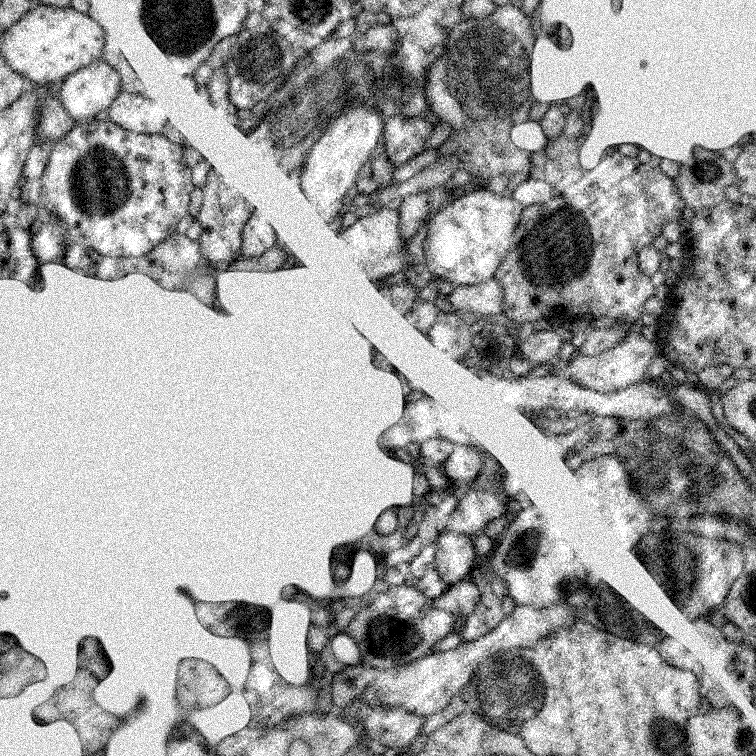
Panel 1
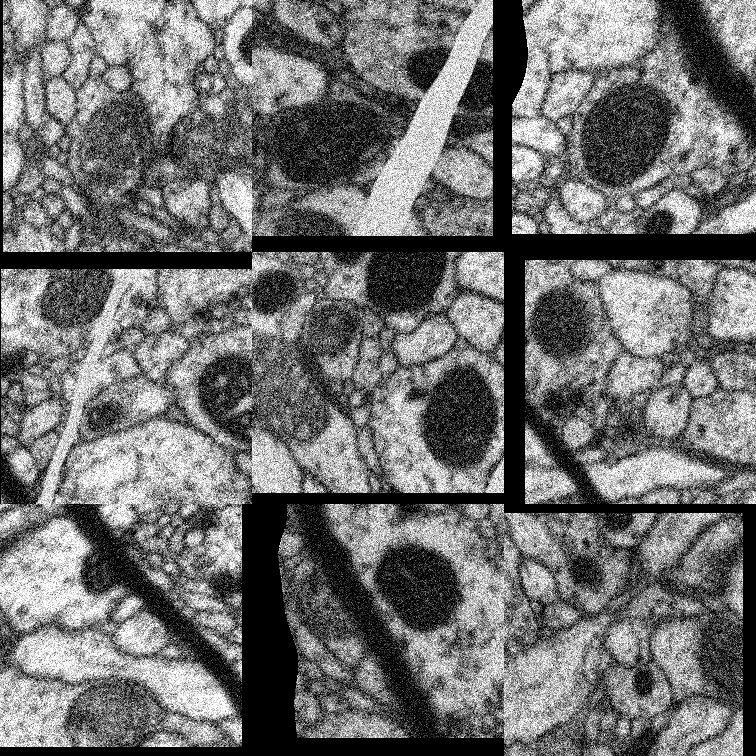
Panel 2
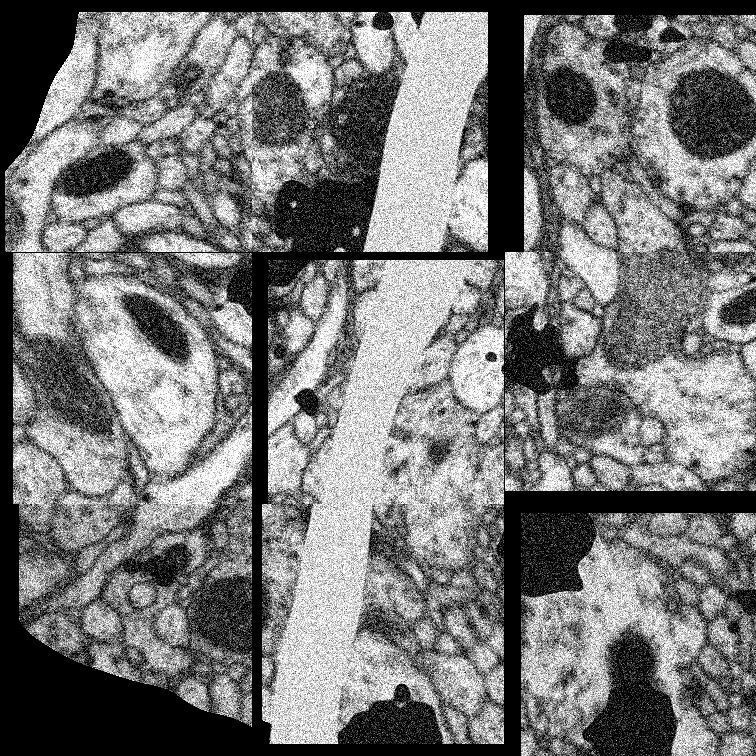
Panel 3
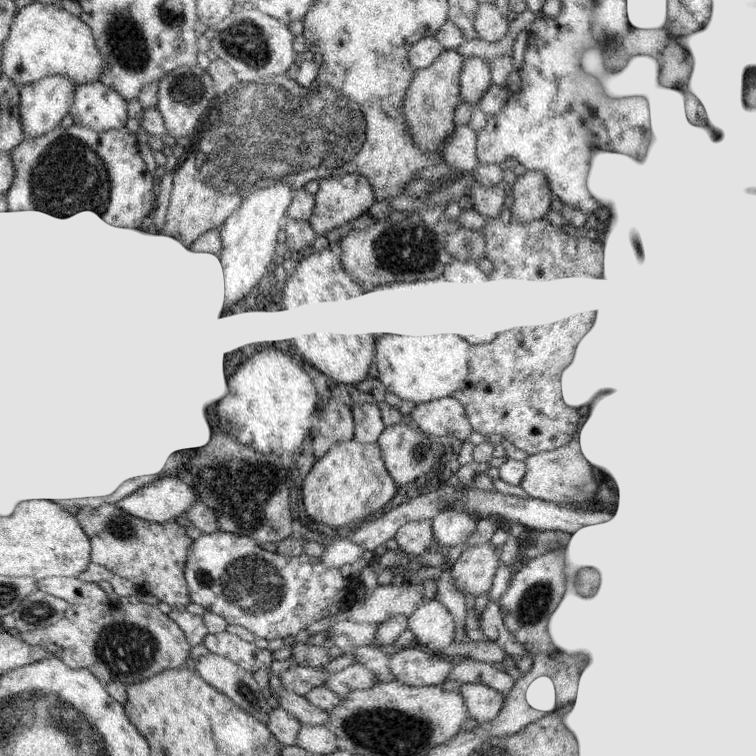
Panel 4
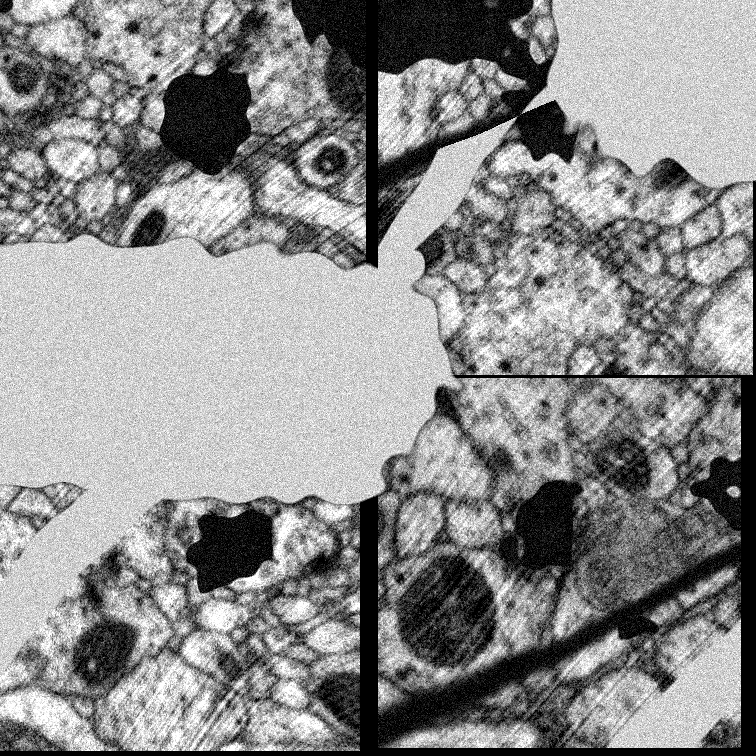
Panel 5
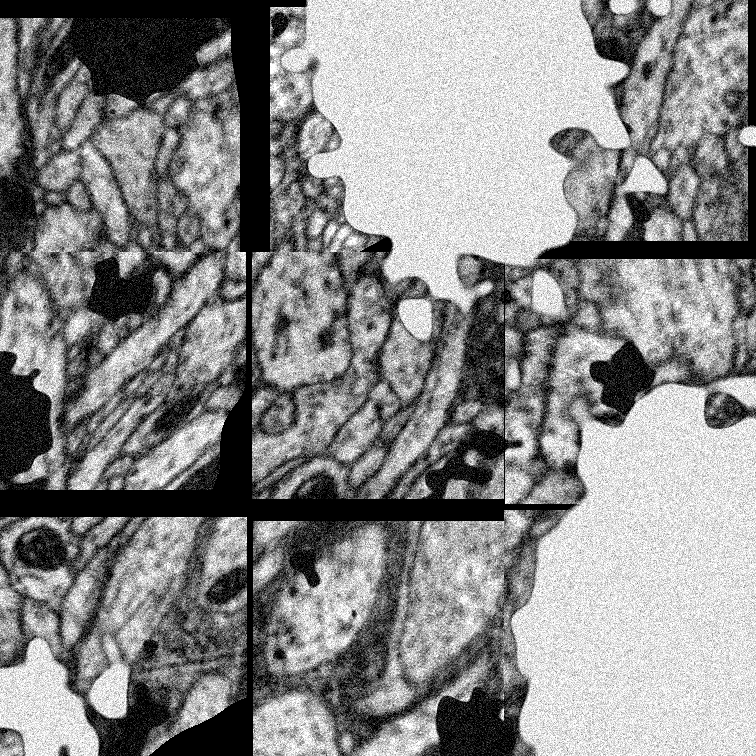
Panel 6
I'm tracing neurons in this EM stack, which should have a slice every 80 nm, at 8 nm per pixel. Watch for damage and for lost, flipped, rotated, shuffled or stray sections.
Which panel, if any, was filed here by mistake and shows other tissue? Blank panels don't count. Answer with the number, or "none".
6

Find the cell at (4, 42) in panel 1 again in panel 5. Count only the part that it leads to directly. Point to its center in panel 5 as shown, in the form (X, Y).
(433, 452)

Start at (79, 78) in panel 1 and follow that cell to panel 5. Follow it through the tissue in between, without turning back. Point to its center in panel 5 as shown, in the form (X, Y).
(421, 521)

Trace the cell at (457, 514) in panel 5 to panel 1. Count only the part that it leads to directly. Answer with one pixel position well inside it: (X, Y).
(131, 111)

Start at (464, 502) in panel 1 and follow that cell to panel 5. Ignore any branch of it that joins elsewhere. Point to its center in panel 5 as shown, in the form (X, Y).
(94, 199)

